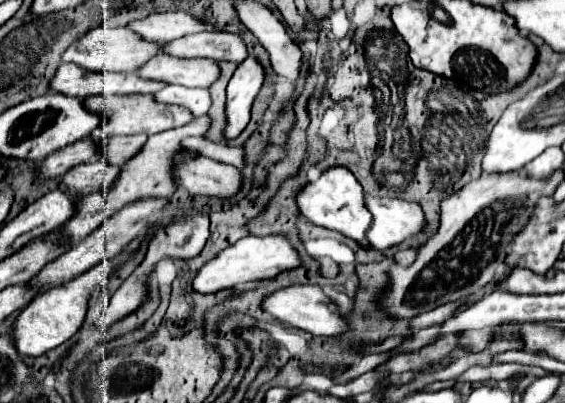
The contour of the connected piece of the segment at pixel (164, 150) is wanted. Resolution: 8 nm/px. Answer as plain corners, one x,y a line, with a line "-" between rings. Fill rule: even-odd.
201,116
201,118
193,118
189,124
185,124
181,128
173,128
173,130
149,136
147,142
143,144
143,148
139,150
139,154
135,154
131,160
127,160
127,164
121,166
119,180
115,180
115,184
109,190
85,194
85,196
81,196
77,200
75,214
71,216
71,220
67,220
61,226
63,228
63,244
73,246
73,244
81,242
89,232
99,228
99,224
103,224
115,212
119,212
119,208
125,208
127,204
133,204
133,200
171,198
173,192
175,192
175,182
171,178
171,156
175,152
179,152
179,150
187,152
189,156
197,156
195,152
189,152
189,150
185,150
181,146
181,138
185,138
185,136
203,136
207,132
207,128
209,128
209,118

